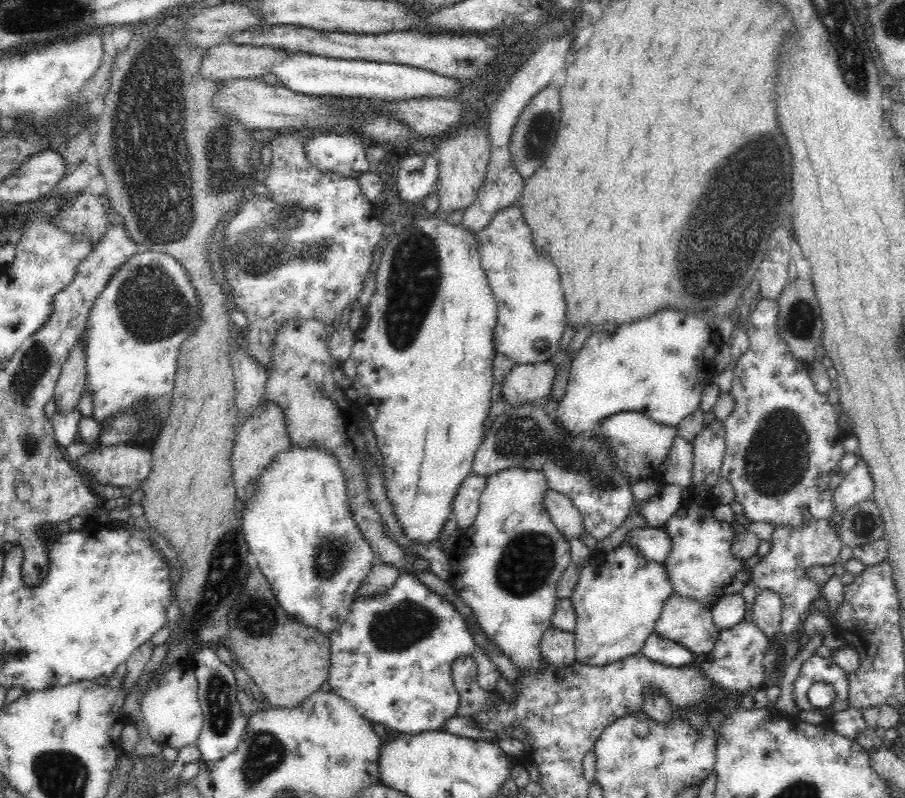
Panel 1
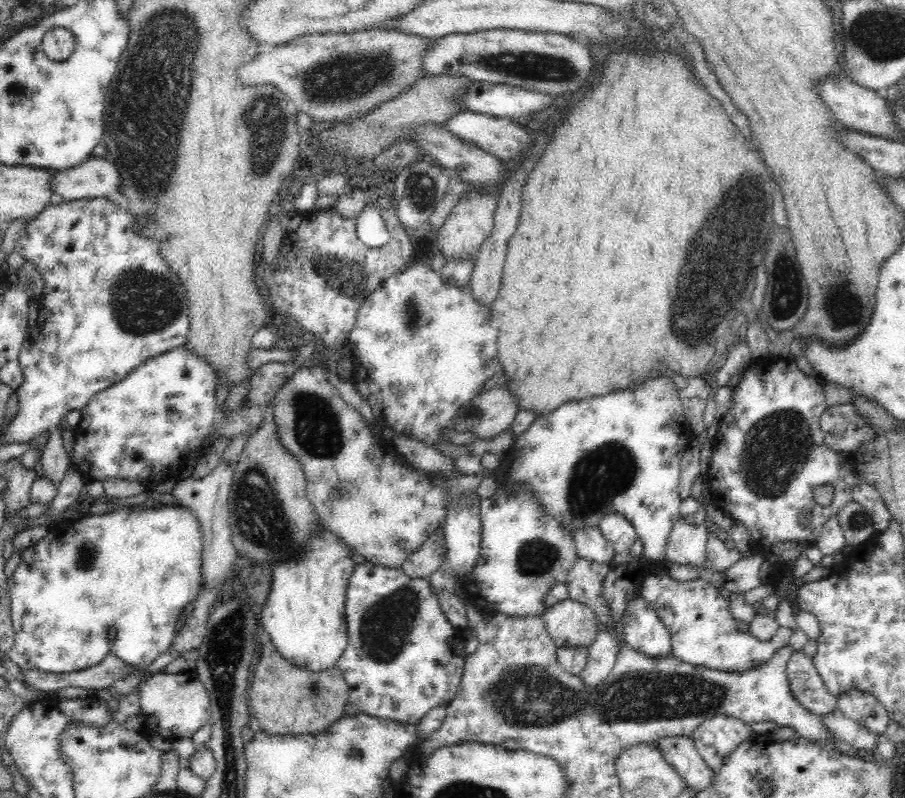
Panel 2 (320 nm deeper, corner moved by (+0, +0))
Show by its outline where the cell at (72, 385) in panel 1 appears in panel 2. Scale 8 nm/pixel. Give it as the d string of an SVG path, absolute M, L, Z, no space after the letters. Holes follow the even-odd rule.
M60 427L53 428L49 439L43 448L37 469L41 469L46 479L50 479L57 486L65 479L64 475L70 467L69 453L65 450L60 437Z

